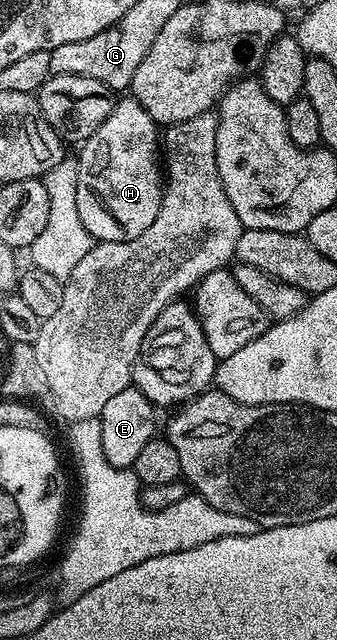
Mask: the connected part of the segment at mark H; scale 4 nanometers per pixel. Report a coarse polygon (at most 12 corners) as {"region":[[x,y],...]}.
{"region":[[130,95],[79,146],[78,215],[129,241],[162,196],[158,126]]}

